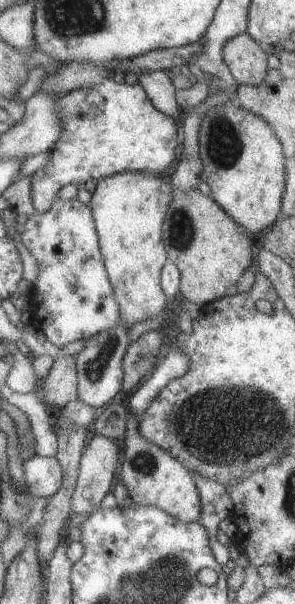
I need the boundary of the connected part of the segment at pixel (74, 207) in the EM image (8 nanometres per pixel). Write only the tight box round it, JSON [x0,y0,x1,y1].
[21,197,120,349]

